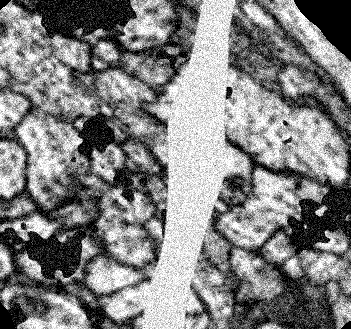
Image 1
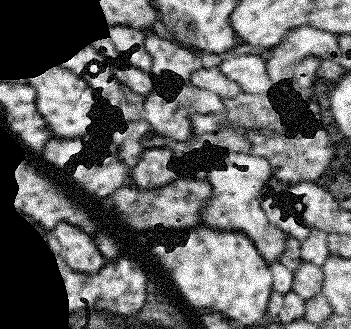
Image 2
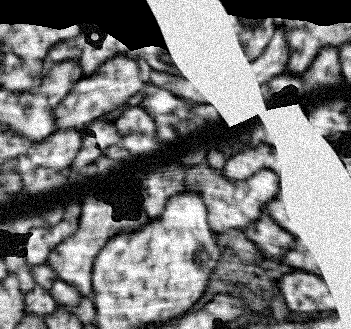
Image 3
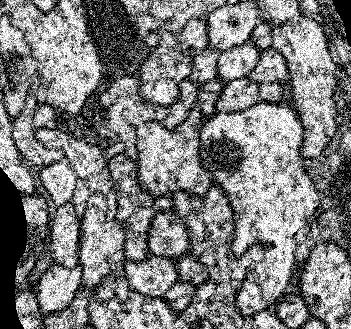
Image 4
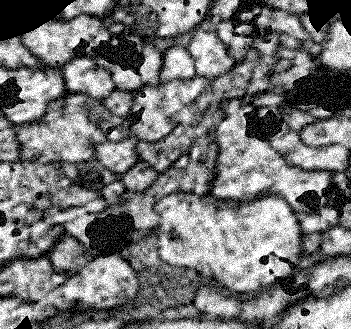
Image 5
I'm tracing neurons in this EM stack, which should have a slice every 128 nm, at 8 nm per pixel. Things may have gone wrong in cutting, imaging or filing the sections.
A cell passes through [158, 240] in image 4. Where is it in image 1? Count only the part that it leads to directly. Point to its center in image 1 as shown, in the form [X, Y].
[142, 160]

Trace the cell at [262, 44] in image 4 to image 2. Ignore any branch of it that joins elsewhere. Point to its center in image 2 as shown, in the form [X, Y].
[315, 310]

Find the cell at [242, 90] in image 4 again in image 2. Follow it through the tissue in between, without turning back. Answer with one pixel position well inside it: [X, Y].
[283, 280]

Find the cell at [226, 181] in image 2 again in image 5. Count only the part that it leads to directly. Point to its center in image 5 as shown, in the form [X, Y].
[246, 169]

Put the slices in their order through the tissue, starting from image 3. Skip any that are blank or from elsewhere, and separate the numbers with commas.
3, 5, 1, 2, 4

